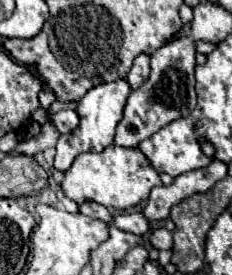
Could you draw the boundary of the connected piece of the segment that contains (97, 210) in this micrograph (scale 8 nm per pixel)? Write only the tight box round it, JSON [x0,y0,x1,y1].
[78,202,112,224]

